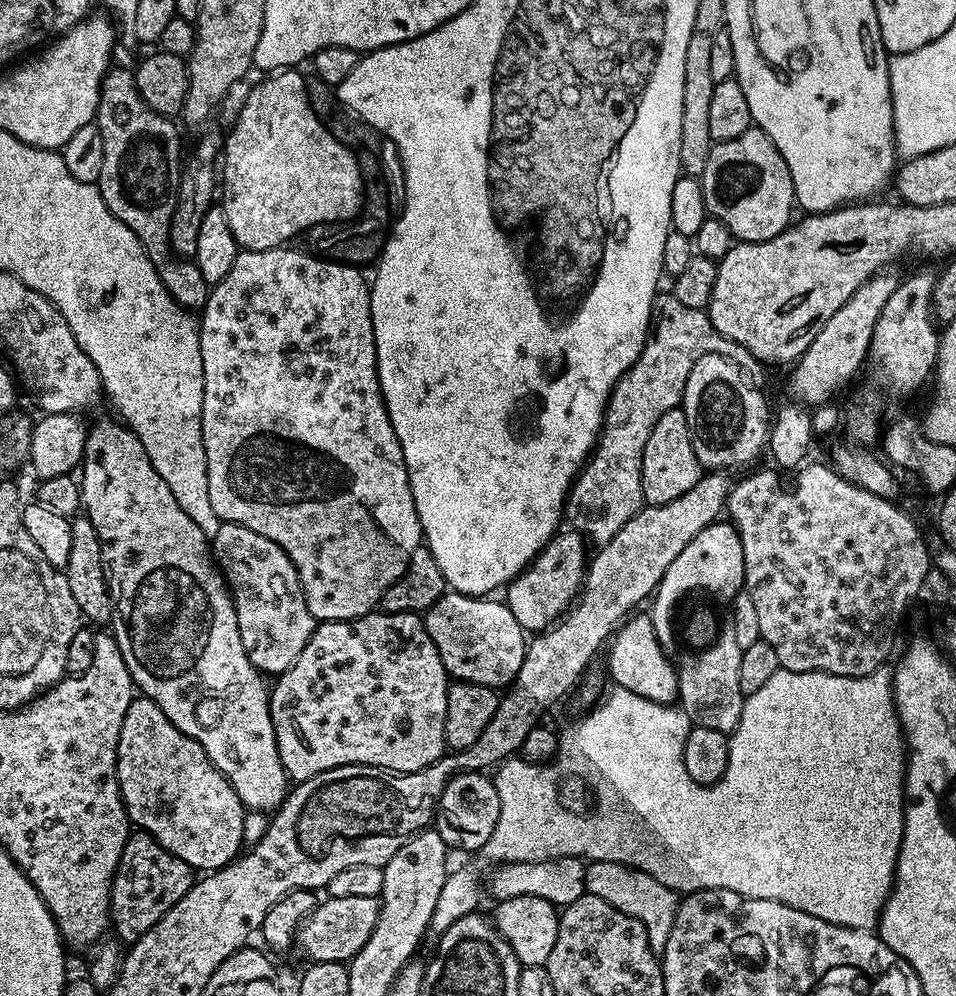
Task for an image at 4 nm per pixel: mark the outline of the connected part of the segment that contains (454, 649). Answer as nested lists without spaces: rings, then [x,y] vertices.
[[[451,590],[444,593],[434,606],[430,606],[423,613],[422,619],[426,626],[426,634],[430,634],[430,642],[438,650],[442,658],[442,666],[453,681],[465,680],[471,684],[481,684],[487,688],[503,689],[512,683],[512,679],[522,670],[522,658],[526,647],[526,633],[522,626],[518,626],[518,618],[510,614],[507,603],[503,599],[481,598],[467,596],[461,592]]]

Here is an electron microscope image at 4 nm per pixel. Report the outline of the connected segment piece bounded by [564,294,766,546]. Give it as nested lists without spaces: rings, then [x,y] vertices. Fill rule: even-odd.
[[[671,294],[657,295],[652,303],[652,323],[644,349],[608,395],[596,447],[572,481],[568,499],[564,501],[567,523],[572,523],[569,525],[593,545],[610,542],[610,538],[614,538],[614,534],[618,534],[618,530],[622,530],[622,526],[626,526],[626,522],[630,522],[630,518],[645,507],[642,450],[646,450],[650,430],[654,430],[658,418],[662,418],[666,410],[677,407],[683,401],[686,378],[690,378],[694,362],[711,352],[738,365],[749,381],[760,382],[766,371],[765,365],[756,360],[750,350],[714,330],[705,309],[685,306]]]

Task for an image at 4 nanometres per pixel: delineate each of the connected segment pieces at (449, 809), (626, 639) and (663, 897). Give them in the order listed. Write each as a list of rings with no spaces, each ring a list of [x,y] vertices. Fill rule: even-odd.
[[[460,772],[442,790],[434,817],[434,828],[449,849],[465,848],[466,851],[472,852],[476,848],[477,851],[483,849],[490,834],[494,834],[500,799],[495,783],[486,777],[484,772]]]
[[[633,614],[616,629],[610,643],[606,648],[606,656],[608,652],[608,672],[612,675],[612,684],[617,688],[625,688],[630,690],[630,694],[638,694],[642,698],[646,698],[650,702],[658,702],[659,704],[676,704],[680,691],[678,690],[678,682],[680,681],[680,673],[677,665],[672,664],[672,660],[667,656],[665,645],[658,642],[656,631],[652,625],[651,615]]]
[[[601,860],[591,861],[585,867],[584,889],[587,895],[600,897],[614,906],[616,910],[620,910],[632,918],[638,918],[646,926],[651,948],[657,954],[663,953],[679,908],[680,896],[675,889],[662,886],[662,882],[658,882],[652,875],[635,868]]]

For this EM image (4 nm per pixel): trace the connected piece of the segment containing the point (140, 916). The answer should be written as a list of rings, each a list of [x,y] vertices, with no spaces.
[[[143,830],[129,835],[112,879],[110,924],[114,932],[116,928],[115,935],[121,941],[135,942],[168,913],[170,906],[190,890],[193,882],[194,869],[182,862],[182,858],[167,852],[153,836]]]

